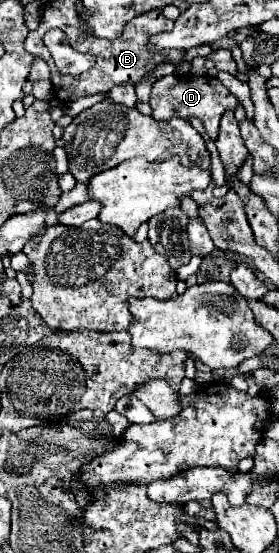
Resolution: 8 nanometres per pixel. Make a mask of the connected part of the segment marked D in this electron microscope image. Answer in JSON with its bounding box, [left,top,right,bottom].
[150,74,238,140]

